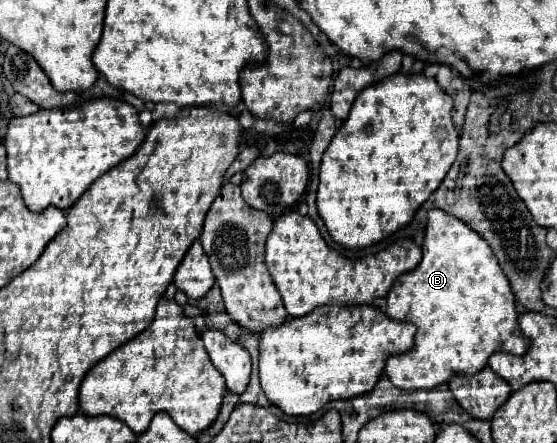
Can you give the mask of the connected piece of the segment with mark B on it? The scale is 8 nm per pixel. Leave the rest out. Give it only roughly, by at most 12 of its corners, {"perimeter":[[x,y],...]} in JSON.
{"perimeter":[[441,209],[385,313],[417,325],[385,373],[405,391],[525,355],[489,243]]}

